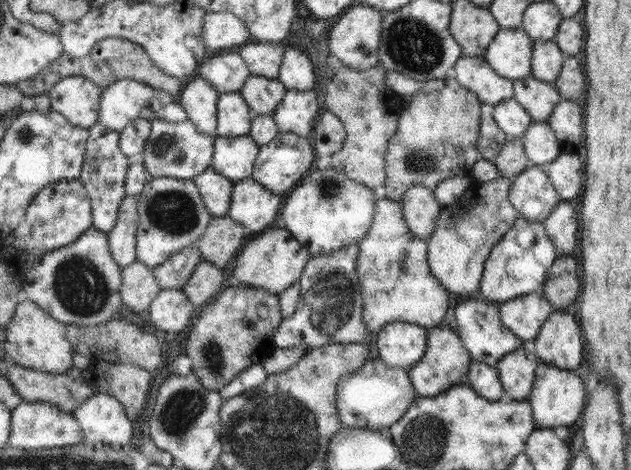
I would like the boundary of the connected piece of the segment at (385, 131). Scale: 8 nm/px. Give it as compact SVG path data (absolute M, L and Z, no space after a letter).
M328 57L326 69L326 109L338 116L346 131L342 148L331 155L329 168L341 172L351 181L361 183L368 189L380 191L385 183L385 155L388 140L396 132L398 118L404 110L404 97L394 94L386 85L386 70L377 66L357 71L343 65L337 58Z

